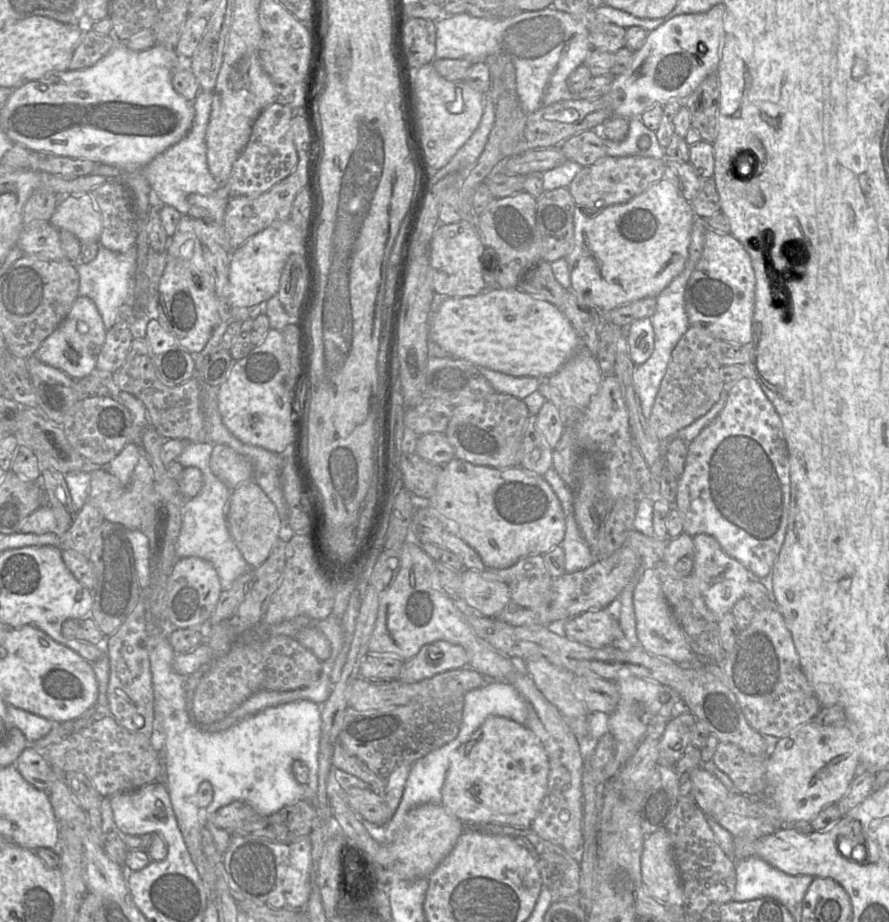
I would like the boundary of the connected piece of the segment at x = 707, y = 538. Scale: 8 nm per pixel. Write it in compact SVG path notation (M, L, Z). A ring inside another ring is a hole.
M709 534L693 536L695 554L690 574L700 589L704 601L717 620L731 613L735 603L743 598L748 583L753 579L750 571L739 561L730 557L719 542Z

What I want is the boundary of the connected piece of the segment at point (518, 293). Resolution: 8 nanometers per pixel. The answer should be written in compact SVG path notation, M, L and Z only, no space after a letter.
M496 288L476 296L446 298L435 314L431 315L430 308L430 325L428 333L429 340L438 344L449 356L467 360L477 367L485 367L515 377L534 377L541 381L546 381L549 376L556 373L582 346L576 331L558 307L543 299L530 296L518 288Z

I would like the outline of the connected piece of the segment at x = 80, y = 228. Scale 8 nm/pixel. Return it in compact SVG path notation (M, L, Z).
M90 193L61 197L49 222L58 230L71 232L80 242L98 240L102 229L101 215Z

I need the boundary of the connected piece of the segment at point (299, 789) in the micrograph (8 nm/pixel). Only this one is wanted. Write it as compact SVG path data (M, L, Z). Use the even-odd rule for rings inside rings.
M148 622L148 636L146 639L146 650L149 656L150 672L152 675L152 687L153 687L153 695L154 695L154 719L160 722L165 732L164 750L165 750L165 758L166 758L166 764L167 764L167 773L165 776L164 784L169 792L170 801L172 804L175 817L177 819L179 829L183 835L183 838L187 846L187 849L190 853L190 856L197 868L196 859L198 858L199 855L203 855L202 844L201 844L201 839L202 839L201 830L203 827L205 827L209 831L213 839L213 842L215 844L215 847L221 855L227 850L230 840L232 838L231 835L226 830L218 828L212 823L210 823L209 821L207 821L207 818L213 813L215 813L219 808L226 806L234 801L242 801L249 804L259 816L265 817L265 816L269 816L278 812L279 810L281 810L282 808L286 806L296 804L297 802L304 799L305 784L298 783L296 779L294 778L294 775L292 773L292 763L295 760L300 760L303 763L305 763L309 769L308 778L311 777L311 768L312 768L312 771L318 771L318 768L319 768L318 754L319 754L320 739L321 739L321 720L322 720L321 706L322 705L318 705L308 700L298 700L298 701L282 704L276 707L267 708L253 716L250 716L242 720L241 722L237 723L236 725L230 727L229 729L225 731L215 732L215 733L208 733L208 732L201 731L199 729L199 725L195 724L194 721L191 720L187 712L187 702L186 702L186 692L185 692L185 683L186 683L187 676L182 676L173 669L172 662L176 653L174 652L171 645L169 644L169 641L167 638L168 633L169 631L165 631L161 629L160 627L156 627L155 623ZM203 781L208 781L213 788L212 801L205 810L201 810L198 807L198 789L200 784Z

